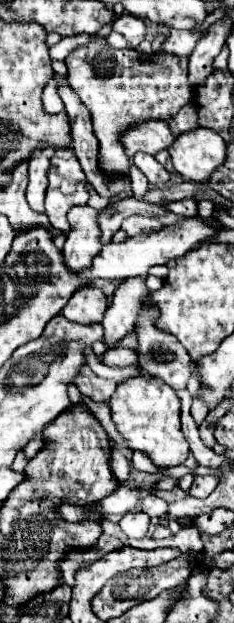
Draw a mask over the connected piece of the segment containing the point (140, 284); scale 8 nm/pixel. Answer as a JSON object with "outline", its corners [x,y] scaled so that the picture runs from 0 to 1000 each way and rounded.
{"outline":[[[530,448],[470,483],[470,493],[453,496],[453,506],[436,512],[444,538],[453,538],[453,557],[479,557],[521,538],[556,535],[581,522],[590,502],[607,496],[607,480],[632,474],[632,461],[615,448]]]}

